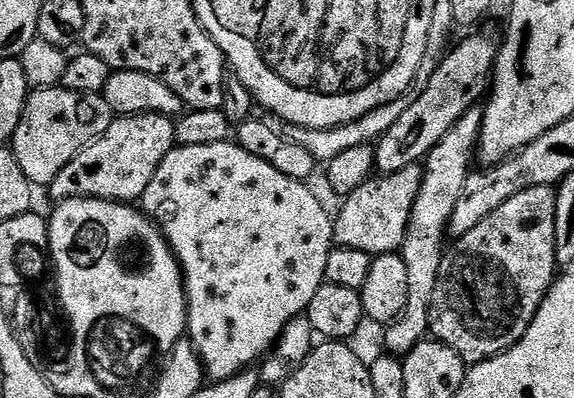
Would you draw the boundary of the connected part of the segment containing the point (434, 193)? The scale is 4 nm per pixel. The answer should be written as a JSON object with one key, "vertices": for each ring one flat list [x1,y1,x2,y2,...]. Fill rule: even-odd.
{"vertices":[[479,111,466,113,423,161,422,186,412,207,402,249,410,290,406,293,406,306,402,314,383,329,384,344,388,347,385,349,397,358,407,356,410,350,414,350,414,346,418,346,421,340,429,335,428,323,434,302,434,286,438,286,440,261,444,259,446,251,444,240,446,241,450,214,454,214,458,194,462,194,462,182,466,182,468,173,473,167,472,156,474,160,480,138,481,119]]}

